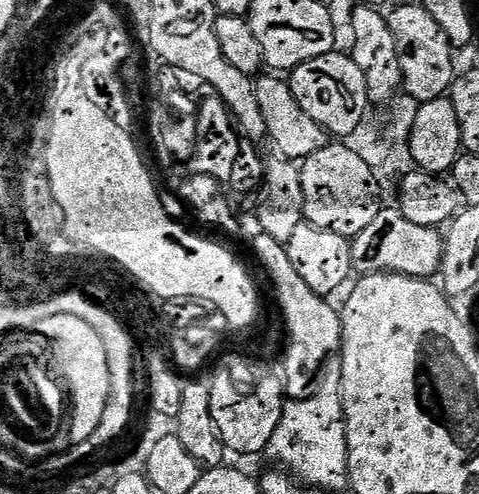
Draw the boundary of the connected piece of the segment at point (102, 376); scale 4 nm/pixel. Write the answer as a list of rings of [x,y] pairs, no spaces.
[[[63,314],[38,320],[35,333],[55,341],[56,359],[60,372],[70,376],[70,392],[73,400],[73,424],[70,440],[73,444],[86,441],[90,432],[98,428],[102,412],[106,412],[106,400],[110,396],[110,364],[106,364],[106,348],[98,332],[84,318]]]

